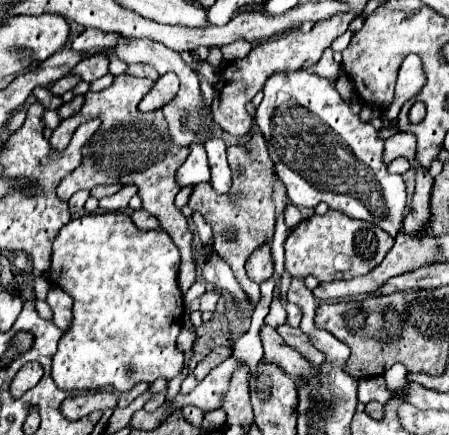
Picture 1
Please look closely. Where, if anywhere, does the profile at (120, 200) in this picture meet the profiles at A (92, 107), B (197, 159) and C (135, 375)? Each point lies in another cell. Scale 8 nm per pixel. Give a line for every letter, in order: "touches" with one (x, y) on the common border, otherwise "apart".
A: touches (133, 184)
B: apart
C: touches (114, 211)

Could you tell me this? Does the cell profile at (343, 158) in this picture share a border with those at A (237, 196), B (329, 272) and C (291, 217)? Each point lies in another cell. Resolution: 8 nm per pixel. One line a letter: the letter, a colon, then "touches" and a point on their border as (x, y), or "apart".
A: touches (268, 151)
B: touches (363, 220)
C: touches (294, 205)

